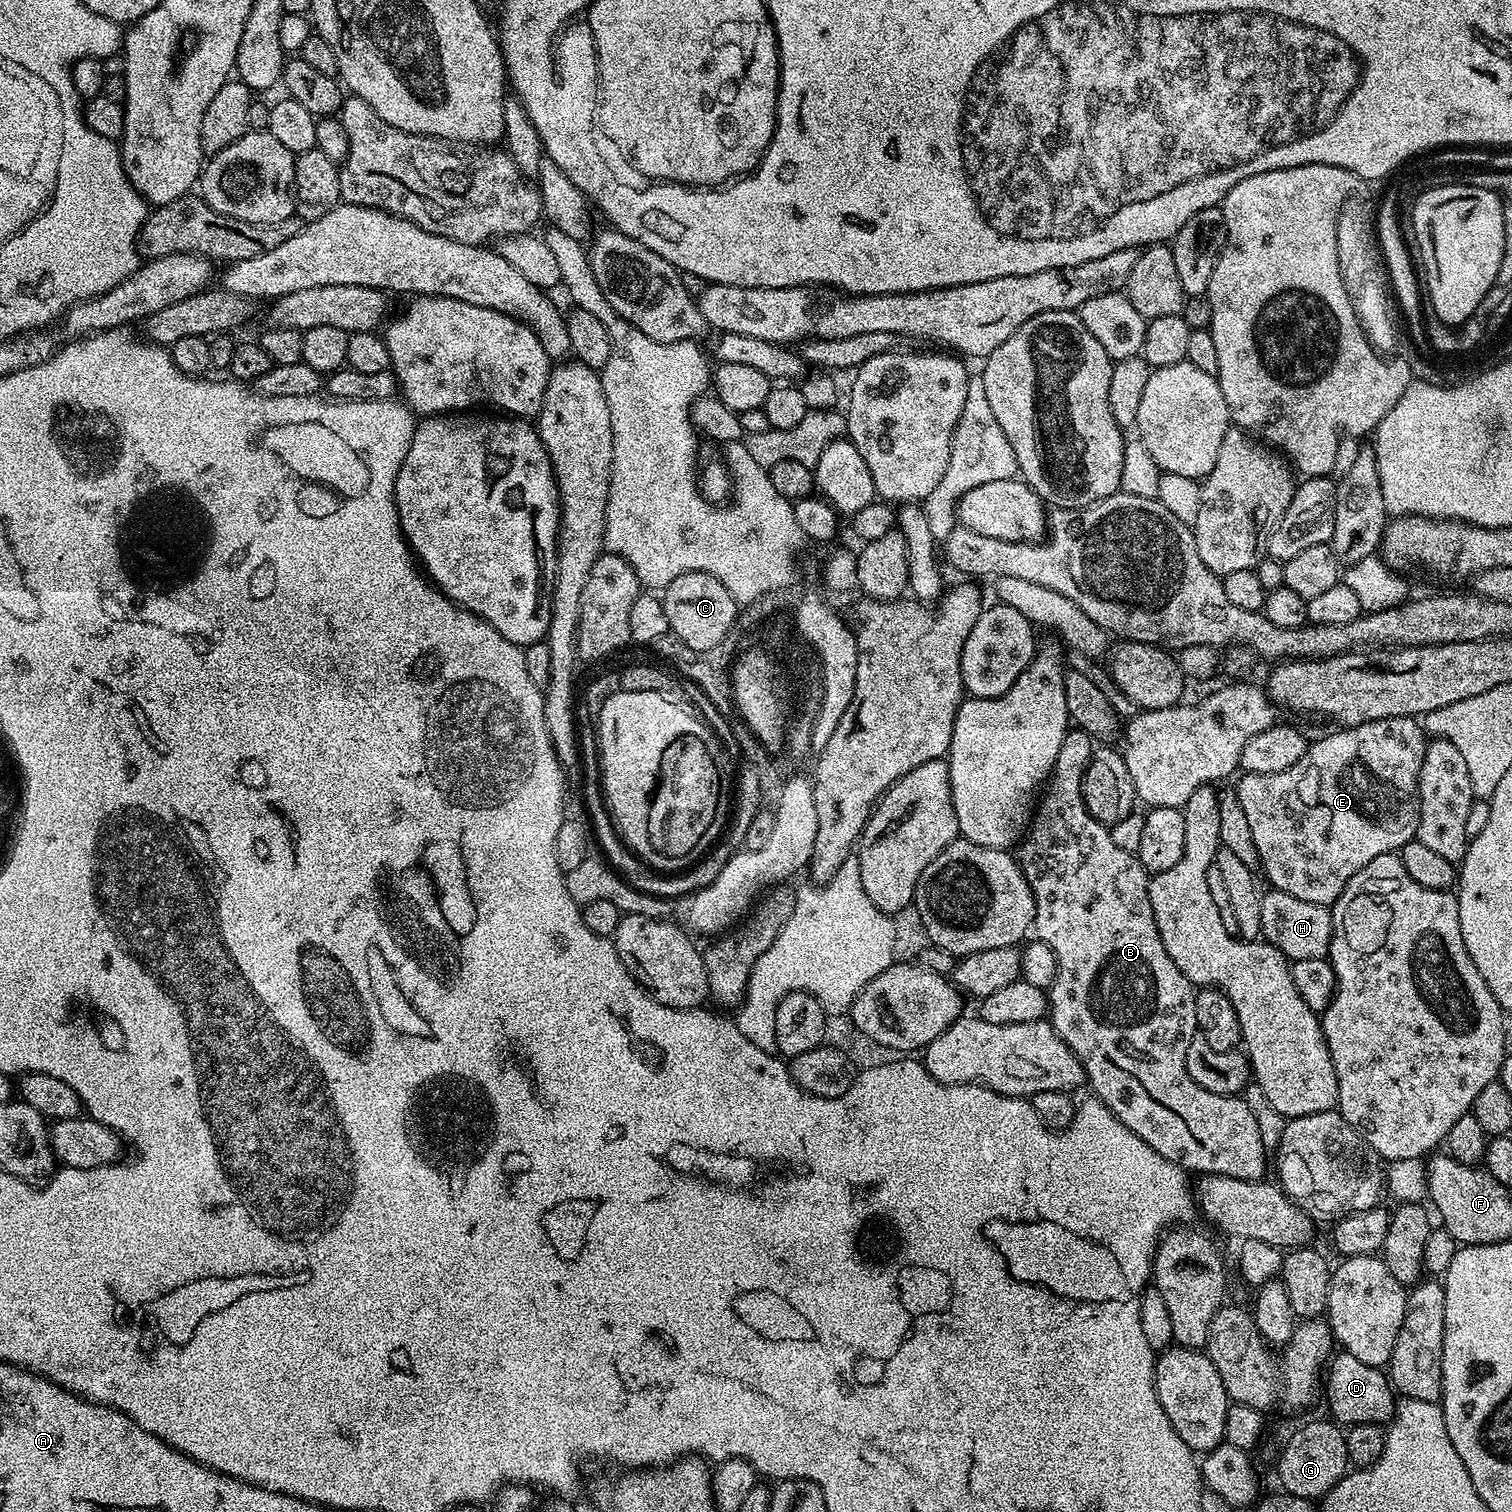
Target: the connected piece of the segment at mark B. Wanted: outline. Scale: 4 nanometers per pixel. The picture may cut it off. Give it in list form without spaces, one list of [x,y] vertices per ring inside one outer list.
[[[1072,730],[1065,736],[1062,750],[1058,750],[1058,758],[1052,767],[1050,779],[1043,789],[1042,799],[1035,809],[1031,825],[1018,845],[1018,863],[1024,872],[1024,877],[1036,903],[1035,939],[1052,947],[1056,955],[1056,980],[1050,989],[1050,1023],[1052,1029],[1059,1034],[1062,1042],[1066,1042],[1066,1046],[1070,1046],[1070,1050],[1082,1062],[1087,1083],[1089,1085],[1092,1083],[1092,1088],[1096,1091],[1093,1092],[1095,1099],[1103,1102],[1130,1131],[1143,1138],[1151,1148],[1158,1150],[1158,1154],[1162,1154],[1167,1160],[1173,1160],[1175,1164],[1179,1164],[1185,1170],[1191,1170],[1193,1173],[1196,1171],[1196,1174],[1229,1176],[1243,1180],[1265,1179],[1264,1136],[1260,1133],[1260,1124],[1256,1121],[1251,1106],[1246,1101],[1240,1100],[1244,1098],[1239,1095],[1214,1094],[1210,1090],[1198,1086],[1198,1082],[1194,1082],[1194,1078],[1190,1078],[1186,1066],[1186,1050],[1189,1039],[1197,1035],[1198,1032],[1196,1026],[1197,989],[1185,978],[1182,970],[1178,970],[1178,966],[1170,958],[1170,954],[1162,942],[1154,918],[1154,910],[1150,904],[1149,873],[1133,853],[1117,846],[1111,831],[1105,825],[1099,824],[1088,813],[1088,807],[1084,804],[1082,782],[1084,781],[1084,771],[1088,769],[1088,764],[1092,761],[1093,751],[1094,740],[1087,732]]]

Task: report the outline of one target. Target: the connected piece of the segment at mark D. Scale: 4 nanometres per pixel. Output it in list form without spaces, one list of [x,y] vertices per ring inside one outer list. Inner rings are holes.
[[[1340,1350],[1331,1357],[1326,1368],[1326,1396],[1331,1419],[1341,1426],[1354,1424],[1387,1425],[1395,1417],[1398,1396],[1389,1373],[1384,1368],[1366,1366],[1354,1354]]]

